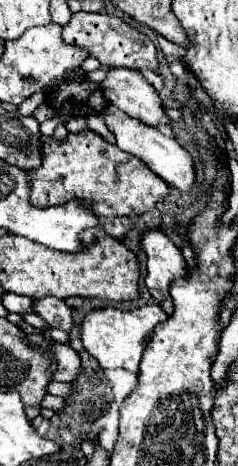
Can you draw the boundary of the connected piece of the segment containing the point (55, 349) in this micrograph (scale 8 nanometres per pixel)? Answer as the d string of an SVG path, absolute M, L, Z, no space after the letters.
M54 343L52 347L46 347L46 349L52 351L58 361L58 369L52 379L64 381L64 383L76 381L76 377L80 375L80 355L70 345L60 345L60 343Z

